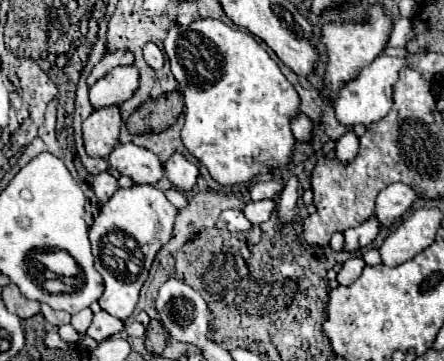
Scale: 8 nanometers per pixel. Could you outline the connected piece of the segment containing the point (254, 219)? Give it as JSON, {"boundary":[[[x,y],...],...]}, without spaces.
{"boundary":[[[267,199],[267,201],[257,201],[257,203],[247,203],[241,211],[243,211],[243,215],[251,221],[251,223],[263,223],[263,221],[267,221],[269,219],[269,215],[271,215],[271,211],[273,211],[273,207],[275,207],[275,201],[271,201],[271,199]]]}

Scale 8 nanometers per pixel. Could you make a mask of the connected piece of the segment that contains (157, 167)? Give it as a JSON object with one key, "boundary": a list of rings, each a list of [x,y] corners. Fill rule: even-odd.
{"boundary":[[[135,143],[117,145],[109,155],[109,165],[139,185],[157,185],[157,181],[163,177],[163,165],[155,153]]]}

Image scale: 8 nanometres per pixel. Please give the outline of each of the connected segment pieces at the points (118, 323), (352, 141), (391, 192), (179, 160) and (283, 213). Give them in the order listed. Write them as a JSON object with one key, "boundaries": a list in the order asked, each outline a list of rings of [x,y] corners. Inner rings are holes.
{"boundaries":[[[[99,311],[99,313],[93,315],[93,323],[89,325],[87,335],[93,337],[93,339],[97,339],[97,341],[103,341],[103,339],[107,339],[111,333],[121,331],[121,329],[123,329],[123,321],[121,321],[121,319],[109,315],[107,311]]],[[[347,131],[339,141],[337,141],[337,157],[341,161],[353,161],[355,155],[357,155],[357,149],[359,149],[359,137],[353,133],[353,131]]],[[[407,183],[387,185],[377,195],[377,207],[375,207],[375,215],[381,223],[381,227],[389,227],[399,217],[403,217],[415,199],[417,199],[417,193]]],[[[173,153],[169,157],[169,161],[165,163],[165,175],[171,181],[171,185],[175,185],[177,189],[189,191],[193,189],[193,185],[197,183],[199,177],[199,169],[195,163],[189,161],[189,157],[185,157],[183,153]]],[[[291,175],[283,187],[283,193],[281,193],[281,199],[279,199],[279,217],[283,221],[283,225],[289,225],[293,215],[295,215],[295,203],[299,199],[299,193],[297,193],[297,175]]]]}

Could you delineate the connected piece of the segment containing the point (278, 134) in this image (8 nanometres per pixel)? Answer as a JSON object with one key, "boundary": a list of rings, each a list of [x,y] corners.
{"boundary":[[[197,19],[189,25],[189,29],[173,25],[163,45],[171,63],[171,71],[181,85],[185,99],[185,125],[181,139],[187,151],[209,169],[217,183],[245,183],[253,175],[265,173],[271,167],[281,167],[289,161],[295,145],[289,119],[299,111],[299,95],[283,77],[269,53],[247,31],[233,29],[217,19]]]}

